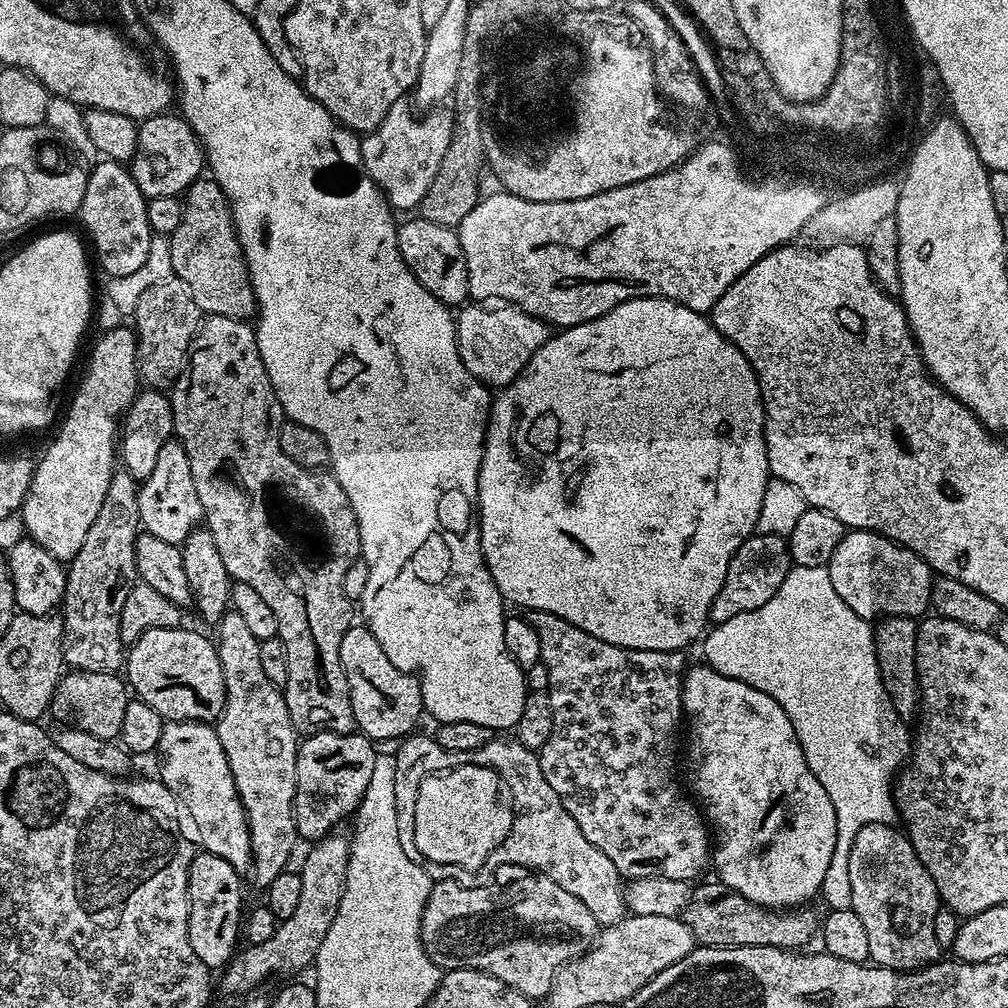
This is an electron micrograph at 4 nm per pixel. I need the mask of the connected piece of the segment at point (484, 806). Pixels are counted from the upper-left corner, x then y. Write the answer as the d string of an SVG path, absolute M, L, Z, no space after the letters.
M462 764L427 776L419 784L415 802L414 838L419 852L425 860L458 870L485 867L489 854L505 840L512 828L514 812L502 798L502 781L492 768Z

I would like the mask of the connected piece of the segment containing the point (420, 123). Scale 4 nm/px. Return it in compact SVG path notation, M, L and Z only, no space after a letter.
M407 99L399 100L390 106L380 127L361 139L363 171L388 197L393 209L419 209L430 182L434 182L434 174L438 174L438 162L442 162L442 154L446 154L452 141L453 125L451 111L438 111L442 110L417 114Z

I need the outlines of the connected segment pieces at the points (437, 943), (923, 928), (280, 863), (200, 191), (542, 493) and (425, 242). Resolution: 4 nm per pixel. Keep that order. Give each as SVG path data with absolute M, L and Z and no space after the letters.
M528 874L525 880L513 888L495 892L492 888L467 888L456 878L437 880L430 890L430 898L424 907L420 923L420 941L428 957L442 970L450 968L473 968L482 970L506 986L514 986L518 994L535 1002L541 1000L556 981L556 973L565 964L583 956L593 947L598 936L598 925L594 914L574 894L562 890L558 882L539 874Z
M867 824L862 826L862 830L858 830L848 855L848 881L852 895L851 908L864 923L870 941L868 960L873 965L910 972L925 968L927 964L935 964L941 959L942 949L938 946L938 938L934 938L934 914L942 910L940 896L914 846L899 827L891 824Z
M229 610L220 619L215 632L216 653L222 662L222 678L226 682L226 702L220 719L215 721L214 730L218 734L218 742L222 742L222 750L226 750L226 762L230 762L230 774L234 774L234 786L246 814L252 847L250 877L260 890L267 890L270 882L274 882L274 878L278 878L278 874L289 867L288 859L298 841L294 814L298 786L298 733L290 722L290 710L286 710L283 691L277 684L270 682L270 678L266 678L262 671L258 654L261 641L254 638L246 621L237 612Z
M201 178L183 193L182 203L184 213L178 230L168 237L173 277L186 282L201 313L251 321L257 315L256 299L226 194L215 180Z
M639 296L639 297L638 297L638 298L634 298L634 299L633 299L633 300L627 300L627 301L626 301L626 302L622 302L622 303L621 303L621 304L619 304L619 305L618 305L618 306L614 306L614 310L610 310L610 311L609 311L609 312L607 312L607 313L606 313L606 314L602 314L602 315L601 315L601 316L599 316L599 317L598 317L598 318L594 318L594 319L593 319L593 320L591 320L591 321L590 321L590 322L582 322L582 323L581 323L581 324L579 324L579 325L578 325L578 326L570 326L570 327L569 327L569 328L562 328L562 329L559 329L559 331L557 331L557 332L556 332L556 333L555 333L555 334L552 334L552 335L549 335L549 337L548 337L548 340L547 340L547 341L546 341L546 342L545 342L545 344L543 344L543 345L542 345L542 346L541 346L541 348L539 348L539 350L538 350L538 351L537 351L537 352L536 352L536 353L535 353L535 354L534 354L534 358L530 358L530 362L529 362L529 363L528 363L528 365L527 365L527 366L525 366L525 367L524 367L524 369L522 369L522 371L521 371L521 372L520 372L520 373L519 373L519 374L518 374L518 378L514 378L514 382L513 382L513 383L512 383L512 384L508 384L508 385L506 385L506 387L505 387L505 388L502 388L502 389L499 389L499 391L497 391L497 392L496 392L496 393L495 393L495 396L494 396L494 399L493 399L493 402L492 402L492 414L491 414L491 416L489 416L489 418L488 418L488 432L487 432L487 434L485 434L485 435L484 435L484 453L483 453L483 454L482 454L482 466L481 466L481 467L480 467L480 469L479 469L479 470L478 470L478 502L477 502L477 503L476 503L476 510L477 510L477 512L479 512L479 513L480 513L480 545L481 545L481 546L482 546L482 554L483 554L483 555L484 555L484 564L485 564L485 566L487 566L487 567L488 567L488 569L489 569L489 570L490 570L490 574L491 574L491 575L492 575L492 577L493 577L493 578L494 578L494 586L498 586L498 590L499 590L499 591L500 591L500 595L501 595L501 596L503 596L503 597L504 597L504 599L505 599L505 601L507 601L507 603L508 603L508 604L509 604L509 605L512 605L512 604L517 604L517 606L518 606L518 607L520 607L520 608L524 608L524 609L520 609L520 610L531 610L531 611L533 611L533 612L537 612L537 611L538 611L538 610L546 610L546 611L547 611L547 612L549 612L549 613L550 613L550 614L558 614L558 618L566 618L566 622L570 622L570 623L571 623L571 624L573 624L573 625L574 625L574 626L578 626L578 630L586 630L586 634L594 634L594 638L602 638L602 642L610 642L610 643L611 643L611 644L613 644L613 645L614 645L614 646L622 646L622 647L623 647L623 648L629 648L629 649L630 649L630 650L658 650L658 651L659 651L659 652L678 652L678 651L681 651L681 650L684 650L684 649L687 649L687 647L686 647L686 646L687 646L687 644L692 644L692 643L694 643L694 642L695 642L695 640L696 640L696 639L697 639L697 640L696 640L696 643L697 643L697 641L699 641L699 640L700 640L700 639L701 639L701 637L703 637L703 636L704 636L704 635L705 635L705 632L706 632L706 629L707 629L707 628L708 628L708 627L709 627L709 624L710 624L710 617L711 617L711 615L712 615L712 603L713 603L713 602L714 602L714 598L718 598L718 590L722 590L722 582L726 582L726 570L727 570L727 569L728 569L728 567L729 567L729 566L730 566L730 558L734 558L734 554L735 554L735 553L736 553L736 551L737 551L737 550L738 550L738 546L742 546L742 542L746 542L746 538L747 538L747 537L748 537L748 536L751 536L751 535L753 535L753 533L755 533L755 532L756 532L756 523L757 523L757 522L758 522L758 510L762 510L762 498L763 498L763 496L764 496L764 495L765 495L765 494L766 494L766 486L767 486L767 485L768 485L768 481L769 481L769 479L770 479L770 473L769 473L769 471L768 471L768 455L767 455L767 454L766 454L766 442L765 442L765 441L764 441L764 403L763 403L763 402L762 402L762 394L761 394L761 393L760 393L760 387L759 387L759 386L758 386L758 378L757 378L757 377L756 377L756 372L755 372L755 371L754 371L754 370L753 370L753 368L752 368L752 367L751 367L751 366L750 366L750 362L746 362L746 358L745 358L745 357L744 357L744 355L743 355L743 354L742 354L742 350L738 350L738 349L737 349L737 348L736 348L736 347L734 347L734 345L732 345L732 344L731 344L731 342L730 342L730 341L729 341L729 340L727 340L727 339L726 339L726 338L725 338L725 336L724 336L724 335L722 335L722 333L721 333L721 332L719 332L719 330L717 330L717 328L715 328L715 327L714 327L714 326L713 326L713 325L712 325L712 321L711 321L711 319L709 319L709 317L708 317L708 316L707 316L707 315L704 315L704 314L701 314L701 313L698 313L698 312L695 312L695 311L694 311L694 310L690 310L690 309L689 309L689 308L687 308L687 307L686 307L686 306L682 306L682 305L681 305L681 304L679 304L679 303L678 303L678 302L674 302L674 301L673 301L673 300L667 300L667 299L666 299L666 298L662 298L662 297L661 297L661 296Z
M423 218L408 220L399 225L396 230L398 250L402 250L402 258L406 266L438 298L446 305L460 306L469 299L468 295L468 267L466 254L460 245L459 235L453 229L442 226L438 222L430 222Z

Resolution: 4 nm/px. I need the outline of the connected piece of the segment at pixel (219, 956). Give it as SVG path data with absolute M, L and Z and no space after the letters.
M200 850L190 862L188 875L190 946L209 970L217 970L216 968L220 967L223 969L231 964L237 955L236 939L239 941L242 936L242 913L245 911L244 888L240 885L240 880L242 880L241 873L236 872L234 866L226 862L226 858L218 858L218 854Z

